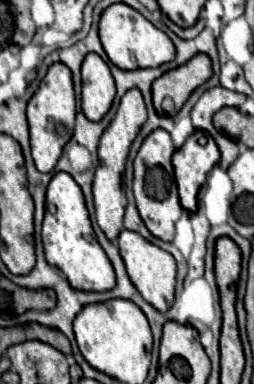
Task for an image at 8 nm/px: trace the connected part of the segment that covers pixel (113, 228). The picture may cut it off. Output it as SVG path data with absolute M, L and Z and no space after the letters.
M129 90L121 98L121 104L117 108L113 122L109 124L109 128L103 132L103 136L99 140L99 166L97 166L95 178L93 178L93 202L95 202L95 212L97 212L97 224L105 232L105 236L113 242L117 240L119 232L123 230L123 214L125 214L125 204L127 204L127 196L121 186L121 178L125 172L125 160L127 160L129 148L131 148L135 136L139 134L139 128L145 124L145 120L147 120L147 110L145 110L141 92Z

